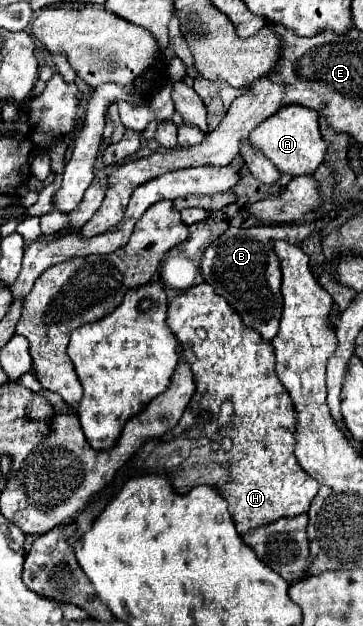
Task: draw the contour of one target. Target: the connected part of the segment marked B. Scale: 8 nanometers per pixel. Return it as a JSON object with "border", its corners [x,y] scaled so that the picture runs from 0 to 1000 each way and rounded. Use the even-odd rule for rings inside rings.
{"border":[[[904,343],[876,353],[876,356],[848,356],[848,359],[804,359],[804,363],[727,363],[727,359],[700,359],[700,363],[628,363],[590,388],[579,388],[556,407],[551,430],[556,442],[567,452],[584,452],[590,465],[617,474],[650,500],[667,506],[672,519],[711,529],[722,545],[744,548],[771,519],[777,506],[777,468],[771,468],[771,427],[766,427],[766,411],[755,407],[749,385],[755,382],[782,382],[799,388],[826,388],[837,385],[860,366],[893,363],[904,356]]]}

